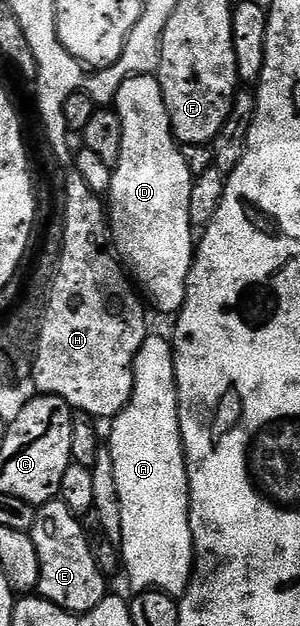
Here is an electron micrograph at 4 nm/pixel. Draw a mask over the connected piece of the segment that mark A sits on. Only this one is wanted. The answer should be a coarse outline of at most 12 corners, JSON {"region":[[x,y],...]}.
{"region":[[145,338],[106,449],[133,591],[192,578],[171,341]]}

